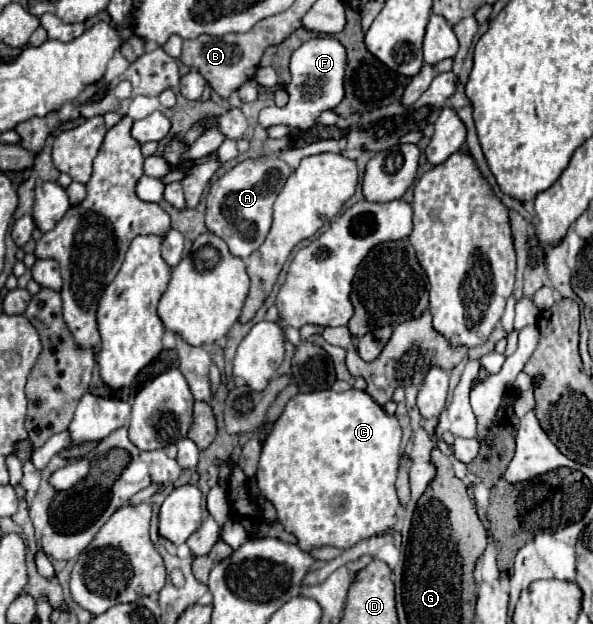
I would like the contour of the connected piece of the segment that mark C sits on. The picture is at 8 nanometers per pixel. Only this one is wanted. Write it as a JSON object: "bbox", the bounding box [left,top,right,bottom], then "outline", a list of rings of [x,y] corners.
{"bbox":[257,390,403,552],"outline":[[[321,390],[321,392],[309,392],[309,394],[297,394],[287,402],[287,408],[275,422],[273,430],[267,434],[259,458],[259,468],[257,468],[257,484],[265,498],[273,502],[277,510],[277,520],[283,524],[287,532],[291,532],[297,538],[297,544],[303,552],[309,552],[313,548],[321,546],[333,546],[333,548],[351,548],[353,544],[369,538],[369,536],[381,536],[381,534],[395,534],[395,526],[399,522],[399,510],[403,508],[397,492],[395,492],[395,478],[397,478],[397,468],[401,460],[401,426],[395,416],[389,416],[367,392],[363,390],[347,390],[347,392],[333,392],[333,390]]]}

